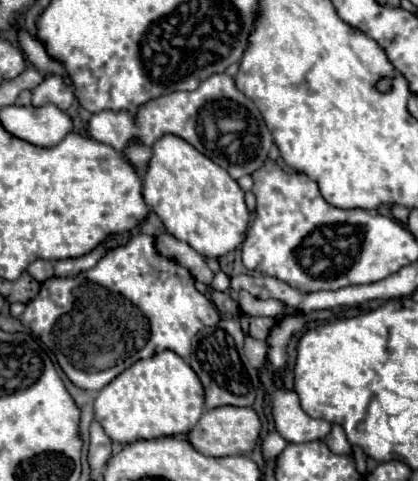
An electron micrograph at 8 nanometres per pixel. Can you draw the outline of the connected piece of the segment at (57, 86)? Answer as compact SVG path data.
M47 75L47 81L43 81L43 83L33 91L33 105L35 105L35 107L53 103L53 105L57 105L59 109L67 111L73 101L75 101L73 89L67 87L59 75Z

